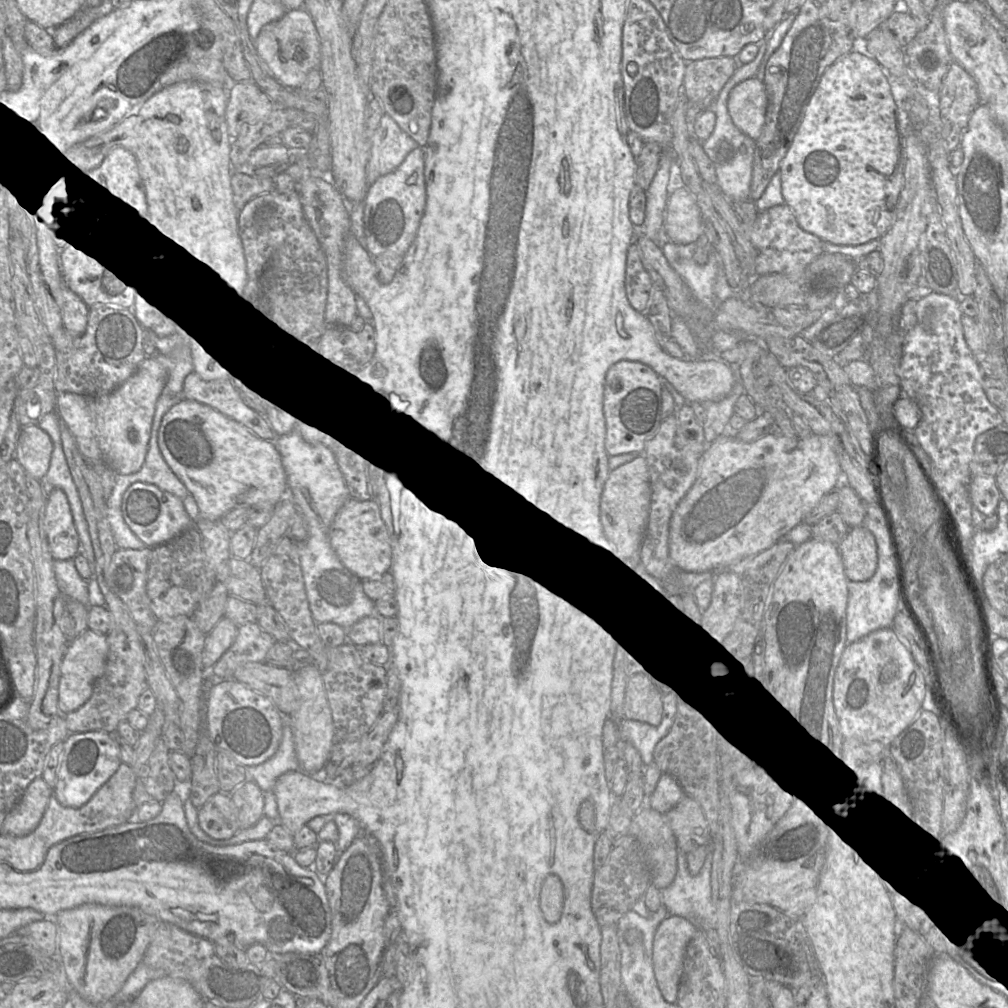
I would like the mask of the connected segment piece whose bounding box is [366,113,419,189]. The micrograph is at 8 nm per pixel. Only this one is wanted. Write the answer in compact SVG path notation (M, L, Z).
M384 113L372 136L366 168L368 189L378 178L395 171L417 147L419 144L404 132L393 118Z

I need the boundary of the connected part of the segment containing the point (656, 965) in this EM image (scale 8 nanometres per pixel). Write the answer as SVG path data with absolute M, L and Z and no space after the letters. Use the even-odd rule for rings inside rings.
M668 915L657 926L652 943L652 965L658 989L665 1001L677 1002L684 953L697 928L687 919Z

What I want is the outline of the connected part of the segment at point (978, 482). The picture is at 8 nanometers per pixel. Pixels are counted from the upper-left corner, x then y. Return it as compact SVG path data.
M986 474L973 476L970 484L970 500L982 514L985 516L995 514L1001 499L996 476Z

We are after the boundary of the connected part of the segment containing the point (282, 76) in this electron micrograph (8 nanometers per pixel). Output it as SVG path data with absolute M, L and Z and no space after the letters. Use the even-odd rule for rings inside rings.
M303 7L286 11L280 19L266 24L254 44L274 77L288 89L299 88L310 70L320 66L321 43L318 31L312 17Z

